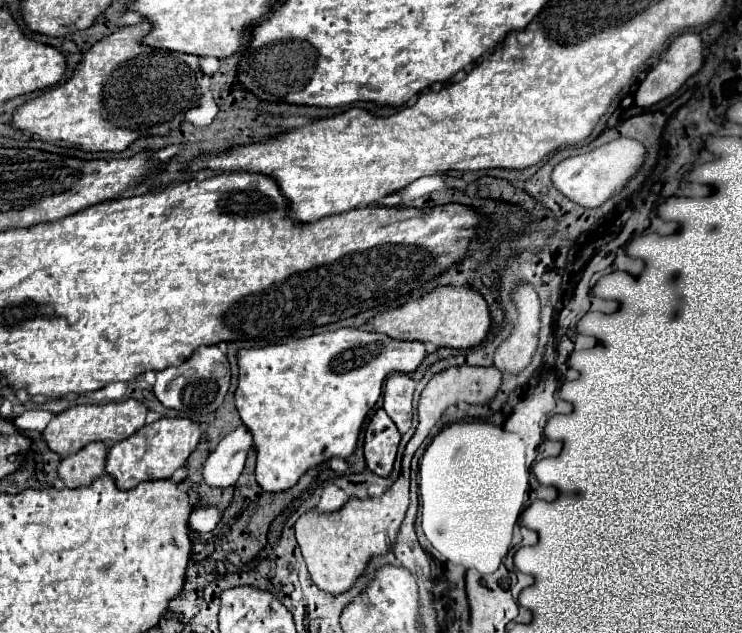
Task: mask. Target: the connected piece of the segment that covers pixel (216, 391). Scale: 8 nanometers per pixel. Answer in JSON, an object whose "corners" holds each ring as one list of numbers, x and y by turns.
{"corners":[[215,345,199,347,183,365,159,371,157,383,153,385,153,393,165,407,181,411,189,417,197,417,213,413,223,403,229,389,229,379,231,379,231,369,227,355,221,353,219,347]]}

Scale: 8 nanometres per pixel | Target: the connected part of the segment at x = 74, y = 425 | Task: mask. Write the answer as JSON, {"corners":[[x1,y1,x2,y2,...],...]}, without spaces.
{"corners":[[127,399,127,401,119,401,119,403,105,403,105,405,75,405,63,413,57,413,51,419,51,423,45,427,43,437,55,453,59,453,61,457,69,457,93,441,127,439,137,429,147,425,145,423,147,413,149,413,149,409,137,399]]}

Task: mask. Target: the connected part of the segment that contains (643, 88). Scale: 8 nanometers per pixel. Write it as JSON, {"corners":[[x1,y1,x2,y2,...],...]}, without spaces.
{"corners":[[681,33,679,37,675,37,675,41,669,45,667,53,659,59,659,63,649,71,647,79,641,81,637,93,635,93,635,103,639,107,651,107,667,97,671,97,673,93,677,93,683,83,693,77,699,69,703,67,703,41,697,33]]}

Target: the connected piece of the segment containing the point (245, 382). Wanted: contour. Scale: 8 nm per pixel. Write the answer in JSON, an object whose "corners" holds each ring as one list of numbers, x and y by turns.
{"corners":[[339,329,325,331,305,339,293,339,281,345,239,351,239,383,235,405,241,421,253,433,257,449,257,483,269,491,287,491,299,477,333,457,349,459,357,449,357,439,367,413,375,407,383,393,383,381,391,373,413,373,427,357,421,341,393,341,385,333,371,329]]}

